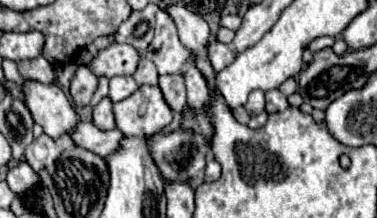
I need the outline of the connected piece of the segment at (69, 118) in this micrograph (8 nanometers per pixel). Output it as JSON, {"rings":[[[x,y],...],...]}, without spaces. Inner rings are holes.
{"rings":[[[26,79],[22,91],[26,95],[26,107],[48,137],[58,139],[76,129],[80,117],[58,85],[44,85]]]}

